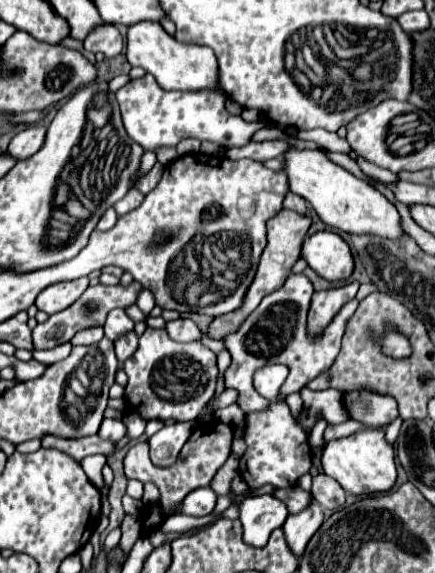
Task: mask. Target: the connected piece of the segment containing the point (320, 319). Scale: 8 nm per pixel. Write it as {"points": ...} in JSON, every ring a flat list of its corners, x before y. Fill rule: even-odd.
{"points":[[358,282,346,284,336,290,322,290,312,296,312,306,308,312,308,336,316,338,324,332,324,328,334,320,334,316,340,312,340,308,352,300,358,292]]}

